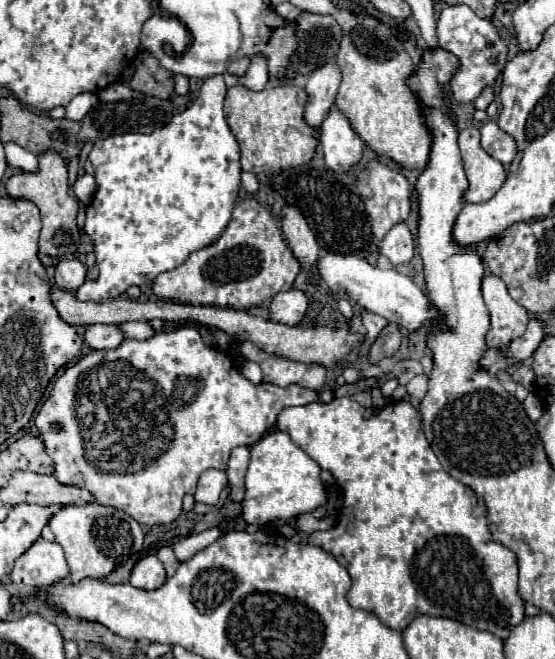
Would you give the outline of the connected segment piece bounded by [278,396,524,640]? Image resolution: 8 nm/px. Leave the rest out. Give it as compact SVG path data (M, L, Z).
M346 396L344 398L336 398L336 400L328 402L328 404L314 402L314 404L306 404L306 406L288 406L278 416L278 428L282 432L286 432L292 438L292 442L296 442L322 470L328 470L336 478L338 486L344 490L344 514L336 522L336 526L330 528L330 530L324 530L324 532L310 534L308 542L324 548L326 552L330 552L350 572L350 576L352 576L352 588L348 592L350 606L374 612L392 630L404 630L416 616L428 614L428 616L446 616L446 618L458 620L458 622L462 622L466 626L492 632L492 634L496 634L502 640L508 638L512 628L516 624L520 624L522 618L524 618L524 602L518 596L518 564L516 564L516 556L514 556L512 550L508 550L506 546L496 544L492 540L488 524L486 524L486 510L480 506L478 496L474 494L472 488L468 488L462 482L454 480L442 468L442 464L436 458L436 454L430 450L430 444L428 444L428 440L424 436L424 430L422 430L422 422L418 418L418 412L414 410L414 406L408 400L392 402L392 404L384 406L382 410L378 410L370 418L362 420L362 416L364 416L364 408L358 402L354 402L354 400L346 398Z

